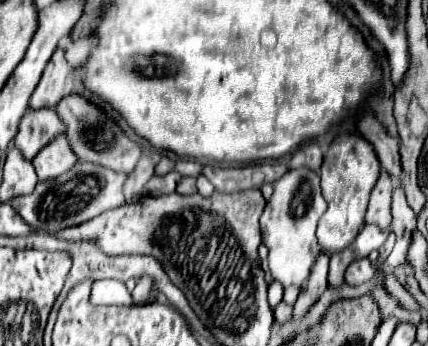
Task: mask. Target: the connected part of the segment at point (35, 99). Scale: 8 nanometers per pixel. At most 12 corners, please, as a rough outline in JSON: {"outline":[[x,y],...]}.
{"outline":[[58,48],[32,92],[30,108],[54,108],[72,68]]}

